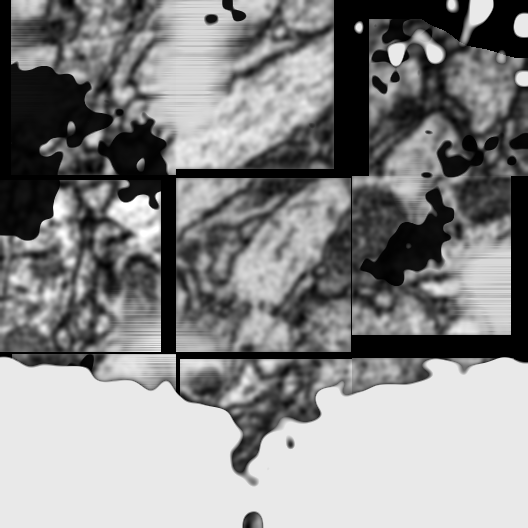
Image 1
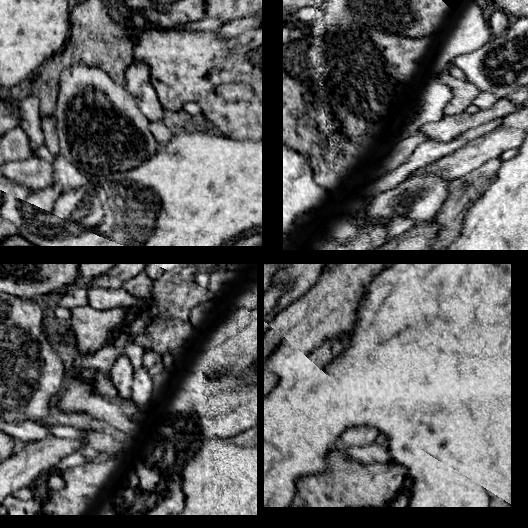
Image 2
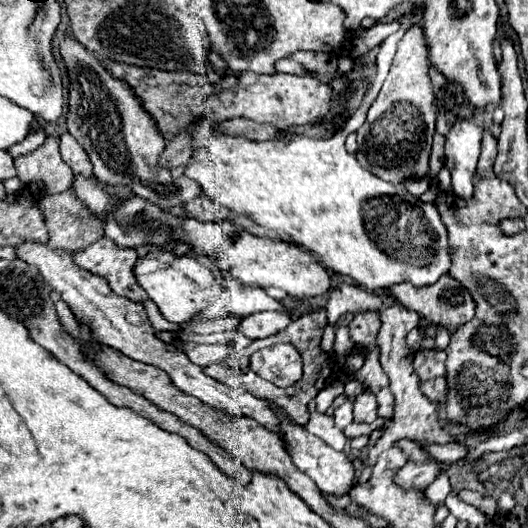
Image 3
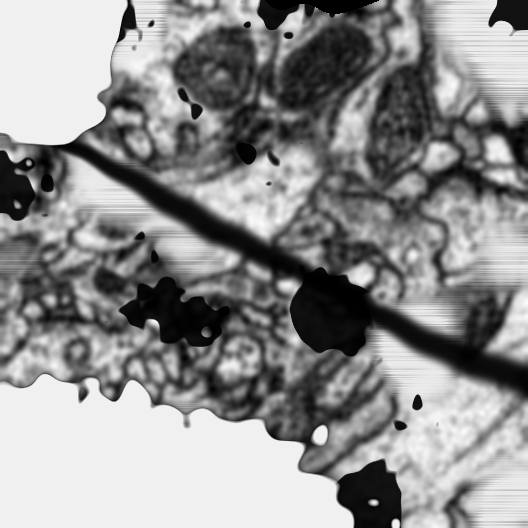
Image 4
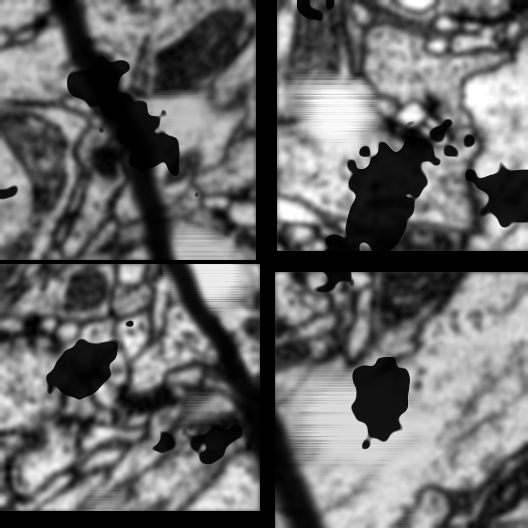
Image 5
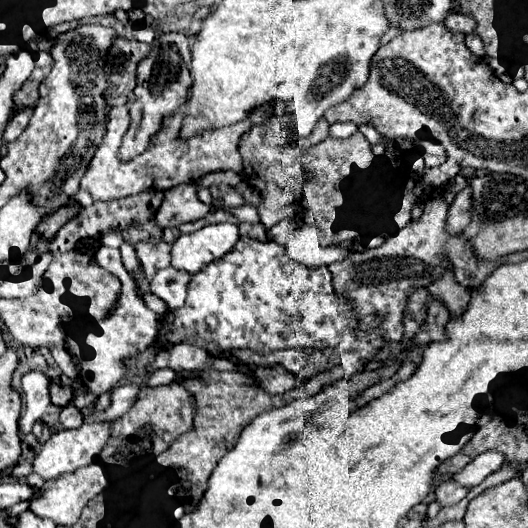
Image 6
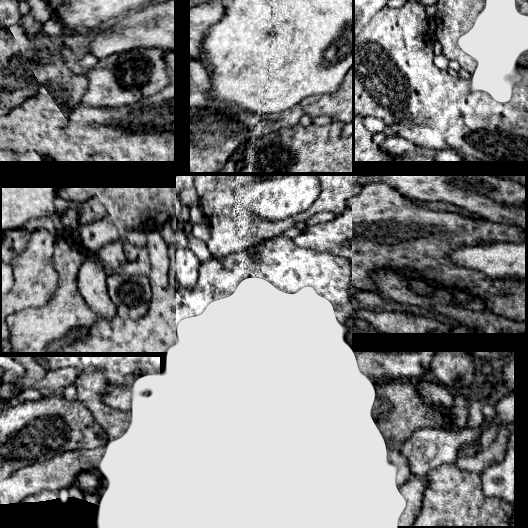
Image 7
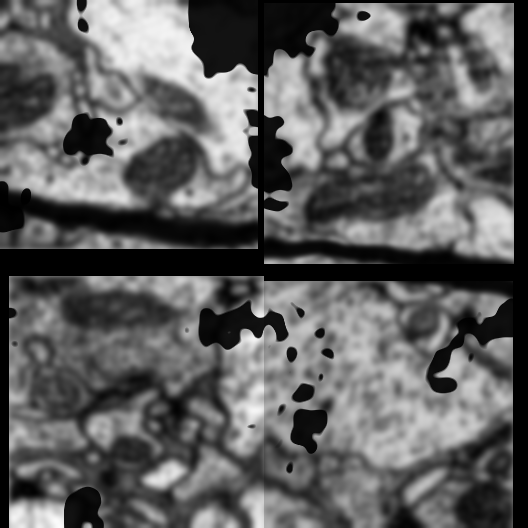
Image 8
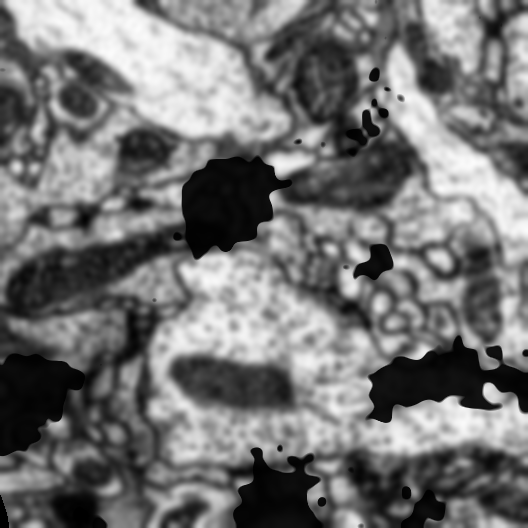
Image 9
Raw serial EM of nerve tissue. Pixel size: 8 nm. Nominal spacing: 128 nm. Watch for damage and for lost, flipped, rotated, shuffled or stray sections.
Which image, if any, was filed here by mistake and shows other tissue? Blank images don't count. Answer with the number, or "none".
1

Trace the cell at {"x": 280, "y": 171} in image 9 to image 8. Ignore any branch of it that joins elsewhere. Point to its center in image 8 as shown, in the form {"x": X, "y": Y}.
{"x": 336, "y": 162}

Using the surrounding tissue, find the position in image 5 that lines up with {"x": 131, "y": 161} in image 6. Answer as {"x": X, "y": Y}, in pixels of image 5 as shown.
{"x": 83, "y": 235}

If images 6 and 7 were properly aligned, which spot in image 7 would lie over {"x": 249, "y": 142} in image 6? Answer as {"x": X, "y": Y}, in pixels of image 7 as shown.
{"x": 221, "y": 164}

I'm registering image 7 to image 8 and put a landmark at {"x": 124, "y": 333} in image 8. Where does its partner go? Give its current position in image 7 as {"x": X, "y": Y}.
{"x": 437, "y": 247}

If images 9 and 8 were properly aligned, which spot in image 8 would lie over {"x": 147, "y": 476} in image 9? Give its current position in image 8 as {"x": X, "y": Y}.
{"x": 184, "y": 451}

